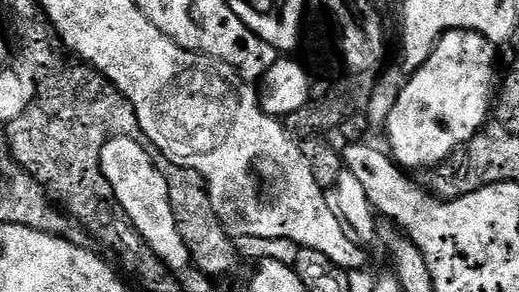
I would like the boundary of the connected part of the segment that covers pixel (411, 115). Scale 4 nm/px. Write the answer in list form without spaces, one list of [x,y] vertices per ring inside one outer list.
[[[445,31],[438,39],[435,40],[435,47],[431,51],[431,56],[425,61],[425,65],[421,65],[410,76],[411,80],[404,82],[399,89],[399,96],[397,101],[393,105],[393,109],[389,113],[387,122],[385,124],[385,130],[387,130],[387,143],[389,148],[389,154],[400,167],[404,169],[412,169],[411,167],[431,167],[430,169],[438,168],[440,163],[444,163],[445,160],[454,153],[456,147],[462,147],[464,143],[467,143],[471,138],[483,130],[485,124],[488,122],[489,116],[493,111],[493,95],[491,99],[491,82],[495,79],[495,51],[496,48],[493,44],[487,40],[484,35],[479,35],[475,31]]]

